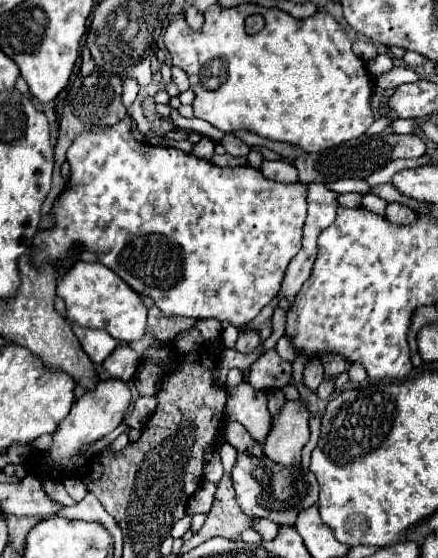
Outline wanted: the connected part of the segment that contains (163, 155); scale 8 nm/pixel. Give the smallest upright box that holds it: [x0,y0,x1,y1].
[34,119,308,329]

